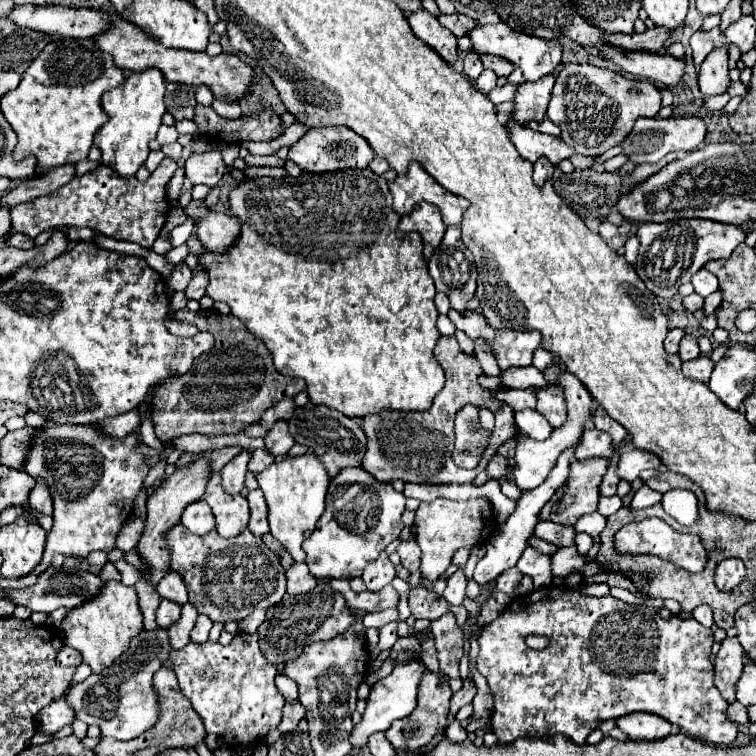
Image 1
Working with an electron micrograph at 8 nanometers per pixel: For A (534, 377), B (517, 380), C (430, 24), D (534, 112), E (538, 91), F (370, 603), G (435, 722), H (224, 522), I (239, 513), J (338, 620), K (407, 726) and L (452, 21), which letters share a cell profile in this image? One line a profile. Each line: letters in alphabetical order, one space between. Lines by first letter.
A B
C
D E
F
G K
H I
J
L

